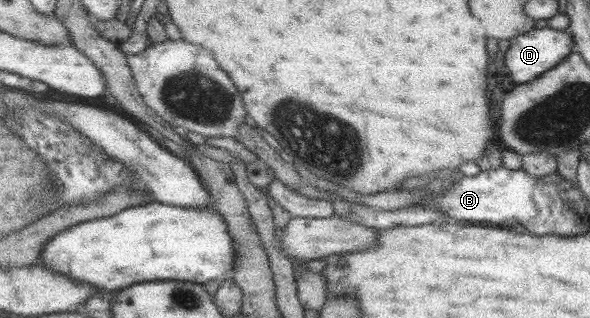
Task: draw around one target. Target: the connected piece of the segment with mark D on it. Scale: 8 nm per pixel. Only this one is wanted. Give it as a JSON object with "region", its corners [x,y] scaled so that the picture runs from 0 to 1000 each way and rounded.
{"region":[[[900,91],[900,97],[881,104],[861,129],[863,148],[853,173],[853,204],[856,204],[859,230],[853,242],[875,264],[888,264],[917,239],[924,223],[937,217],[951,186],[958,186],[971,160],[971,126],[954,94]]]}

